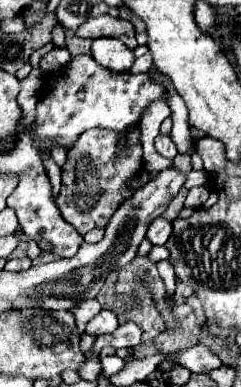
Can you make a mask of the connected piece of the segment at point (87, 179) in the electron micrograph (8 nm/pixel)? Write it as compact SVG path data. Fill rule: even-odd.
M90 129L80 135L80 139L68 149L68 163L62 169L62 189L58 193L56 205L72 227L78 233L88 233L98 227L106 227L112 213L118 205L132 195L124 183L138 175L142 169L142 145L140 145L140 129L132 129L128 133L128 151L116 151L116 133L106 129Z

